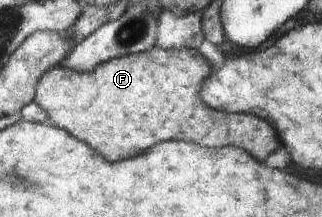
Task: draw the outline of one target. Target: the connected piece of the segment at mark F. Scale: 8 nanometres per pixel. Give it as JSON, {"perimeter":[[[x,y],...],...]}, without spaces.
{"perimeter":[[[154,46],[150,50],[141,53],[132,53],[128,56],[108,60],[106,64],[100,64],[100,68],[96,66],[96,70],[94,70],[92,74],[78,74],[76,71],[65,69],[62,65],[56,65],[48,69],[47,72],[40,77],[34,102],[47,111],[48,116],[50,116],[47,122],[52,120],[56,126],[60,126],[60,128],[64,128],[64,130],[72,130],[72,134],[76,134],[76,138],[84,138],[84,142],[92,142],[92,146],[96,146],[96,150],[100,150],[100,154],[104,154],[104,158],[112,158],[112,162],[140,156],[140,154],[148,152],[154,144],[166,142],[166,140],[188,140],[188,142],[198,142],[200,146],[216,146],[216,148],[218,148],[218,146],[237,146],[242,150],[248,150],[250,154],[256,154],[256,158],[260,158],[260,162],[264,162],[272,152],[276,152],[276,150],[280,148],[280,142],[278,142],[278,138],[276,138],[276,132],[274,132],[274,128],[272,128],[268,122],[264,122],[264,119],[256,115],[217,111],[215,108],[201,103],[202,87],[205,82],[213,76],[213,68],[210,62],[198,51],[198,48],[164,50]]]}

